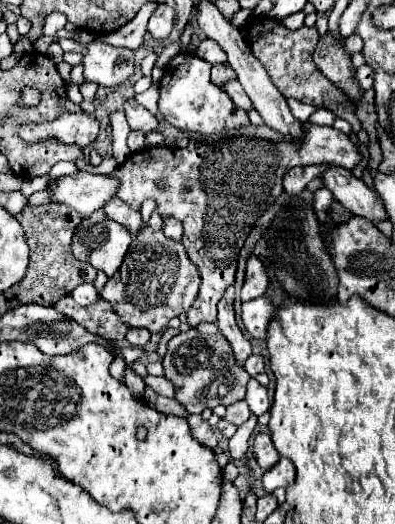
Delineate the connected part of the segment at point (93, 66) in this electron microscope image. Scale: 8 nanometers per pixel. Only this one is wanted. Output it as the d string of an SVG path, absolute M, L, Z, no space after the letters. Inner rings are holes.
M99 39L87 43L85 49L81 65L87 81L103 87L115 87L133 75L135 55L131 49L111 47Z

